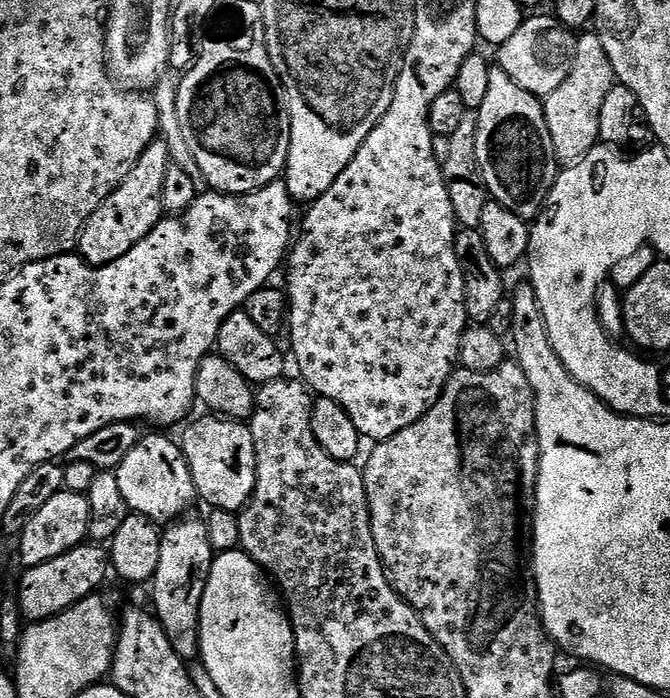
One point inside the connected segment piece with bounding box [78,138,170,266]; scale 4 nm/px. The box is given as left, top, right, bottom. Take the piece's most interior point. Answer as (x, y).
(130, 214)

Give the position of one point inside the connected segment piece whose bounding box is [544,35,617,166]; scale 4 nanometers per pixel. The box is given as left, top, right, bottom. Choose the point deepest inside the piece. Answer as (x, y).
(573, 112)

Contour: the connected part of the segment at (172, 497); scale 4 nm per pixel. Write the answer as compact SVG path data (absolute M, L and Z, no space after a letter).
M145 435L138 446L126 454L126 462L119 464L114 471L129 509L147 520L176 522L191 513L188 511L195 506L196 500L198 504L196 478L184 456L183 447L177 441L175 444L164 436Z

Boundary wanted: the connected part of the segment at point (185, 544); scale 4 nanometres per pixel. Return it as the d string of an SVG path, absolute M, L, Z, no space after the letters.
M184 518L163 533L164 553L156 579L151 581L155 615L166 630L176 651L185 658L197 655L200 646L200 611L212 570L214 553L207 523L203 519Z

